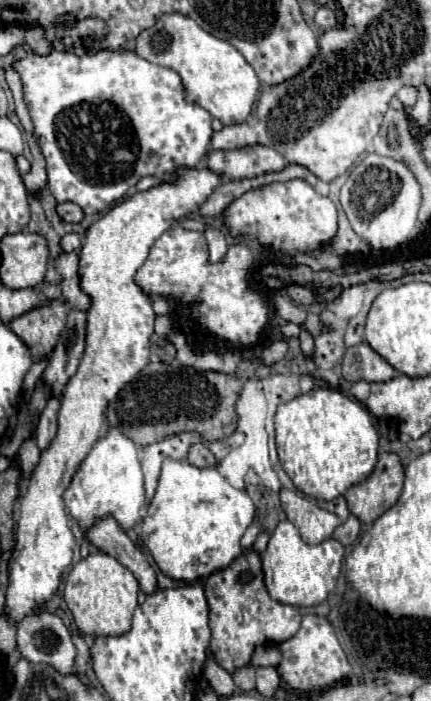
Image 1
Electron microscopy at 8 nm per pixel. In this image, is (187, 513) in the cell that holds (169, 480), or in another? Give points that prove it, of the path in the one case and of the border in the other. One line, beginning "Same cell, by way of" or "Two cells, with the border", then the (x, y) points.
Same cell, by way of (178, 498)

